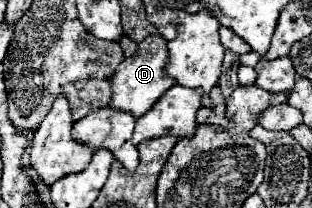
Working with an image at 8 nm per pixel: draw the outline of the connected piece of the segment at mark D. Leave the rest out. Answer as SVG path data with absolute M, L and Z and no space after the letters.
M154 33L154 35L148 35L144 41L140 41L138 51L132 57L124 59L124 63L120 67L116 67L116 73L112 77L114 81L112 81L110 107L130 111L136 117L144 115L164 95L164 91L168 91L174 85L174 79L170 79L170 75L166 75L168 57L170 57L168 41L162 39L162 35Z

